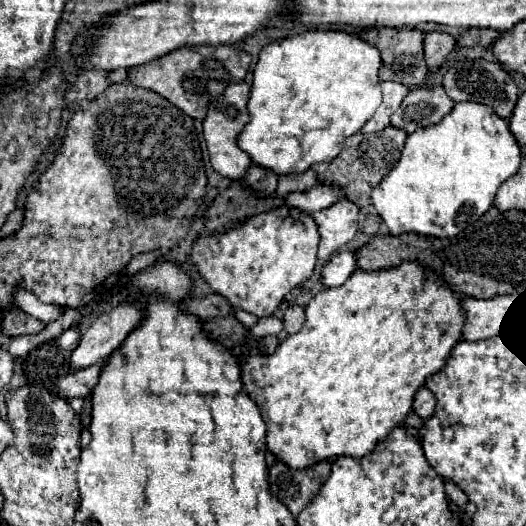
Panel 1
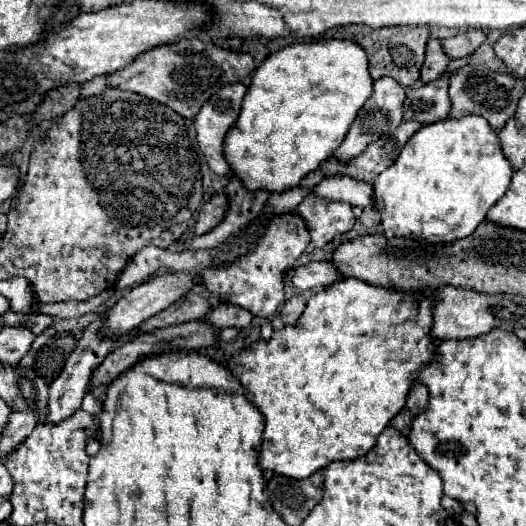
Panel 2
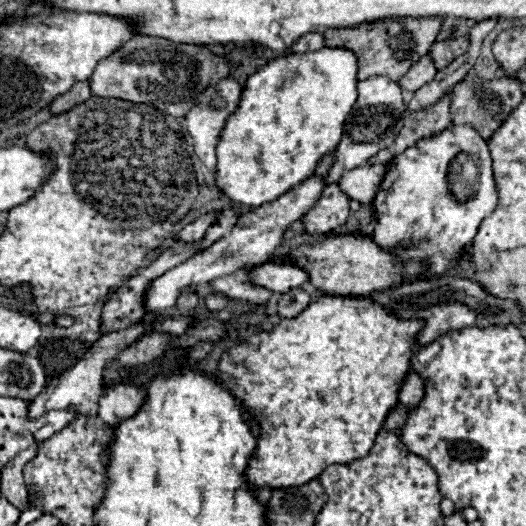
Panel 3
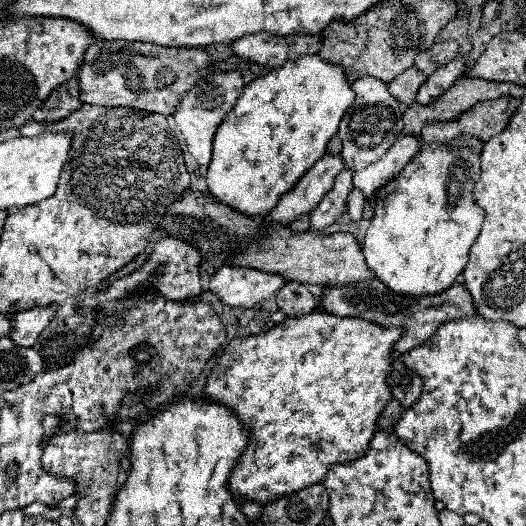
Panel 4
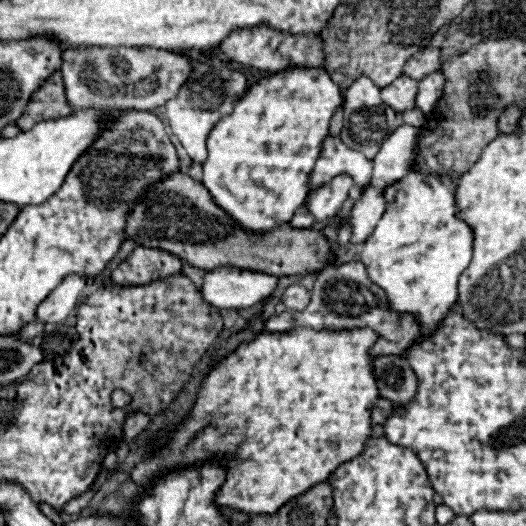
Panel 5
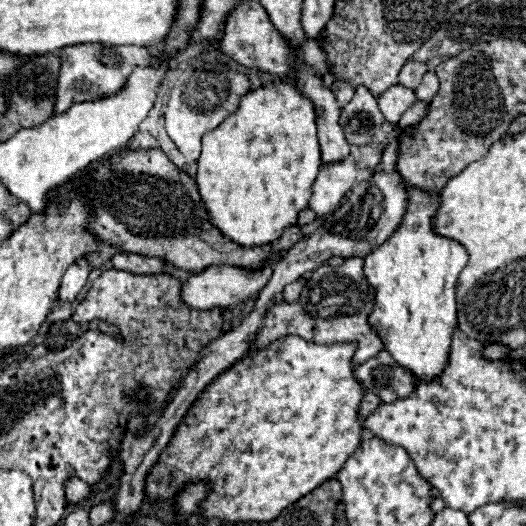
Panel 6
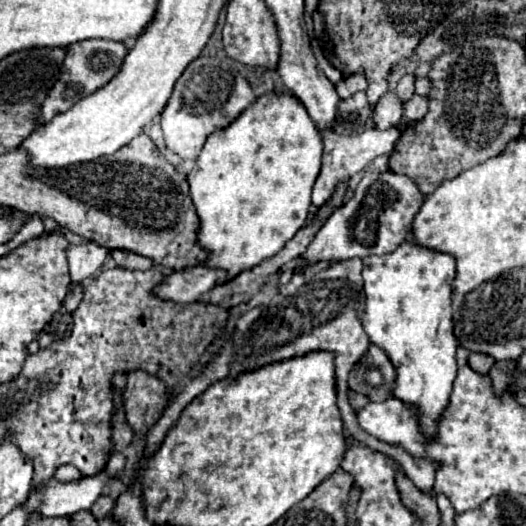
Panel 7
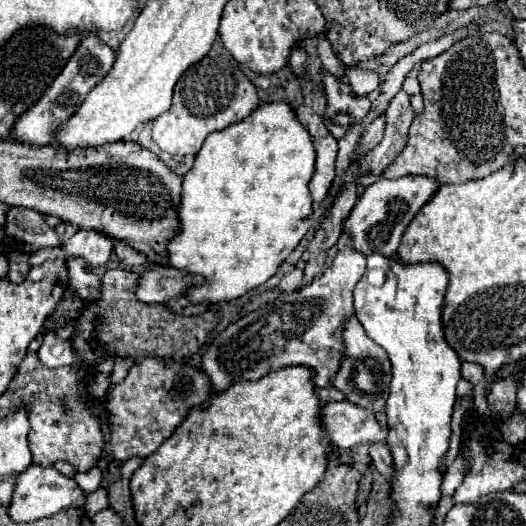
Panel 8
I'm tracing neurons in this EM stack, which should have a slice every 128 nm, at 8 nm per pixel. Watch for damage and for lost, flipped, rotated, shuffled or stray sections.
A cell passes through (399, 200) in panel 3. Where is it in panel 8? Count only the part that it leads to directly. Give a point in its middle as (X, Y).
(399, 305)

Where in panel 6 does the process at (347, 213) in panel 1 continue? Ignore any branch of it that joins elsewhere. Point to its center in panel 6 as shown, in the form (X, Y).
(333, 184)

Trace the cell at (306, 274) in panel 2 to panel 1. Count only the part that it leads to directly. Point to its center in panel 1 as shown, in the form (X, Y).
(341, 268)

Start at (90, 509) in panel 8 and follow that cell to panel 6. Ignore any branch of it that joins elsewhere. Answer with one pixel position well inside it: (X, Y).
(102, 514)

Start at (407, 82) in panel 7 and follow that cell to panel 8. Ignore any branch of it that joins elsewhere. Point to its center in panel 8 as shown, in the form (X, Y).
(399, 114)

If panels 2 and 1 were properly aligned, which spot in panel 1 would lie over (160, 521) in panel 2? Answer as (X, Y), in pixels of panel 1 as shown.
(160, 521)

